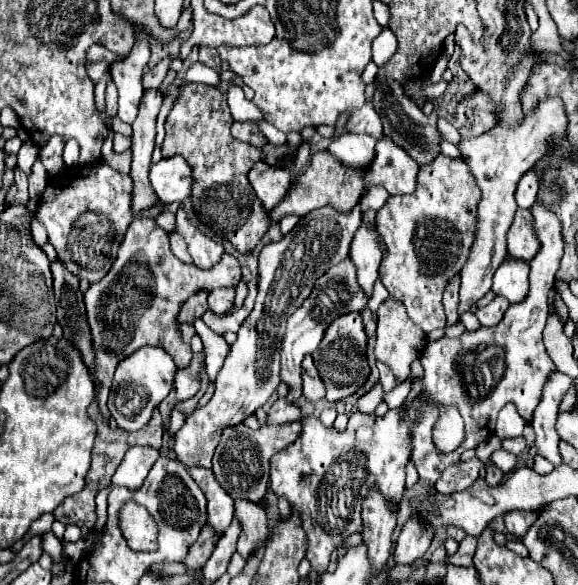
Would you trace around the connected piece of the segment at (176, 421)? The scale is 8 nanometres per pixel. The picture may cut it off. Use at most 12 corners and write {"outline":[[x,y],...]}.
{"outline":[[177,410],[171,413],[168,447],[173,449],[173,435],[183,426],[187,416]]}

